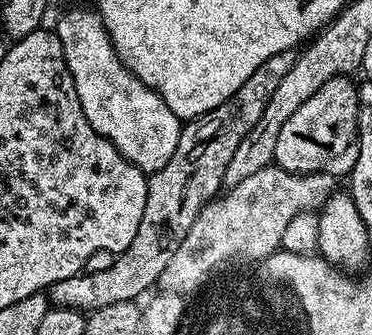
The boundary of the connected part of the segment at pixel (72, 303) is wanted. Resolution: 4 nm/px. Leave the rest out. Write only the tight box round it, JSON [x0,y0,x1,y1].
[48,50,295,312]

